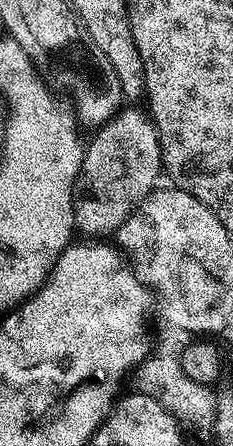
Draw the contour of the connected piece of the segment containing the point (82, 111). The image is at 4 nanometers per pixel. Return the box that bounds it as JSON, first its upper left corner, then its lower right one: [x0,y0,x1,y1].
[43,39,122,126]

